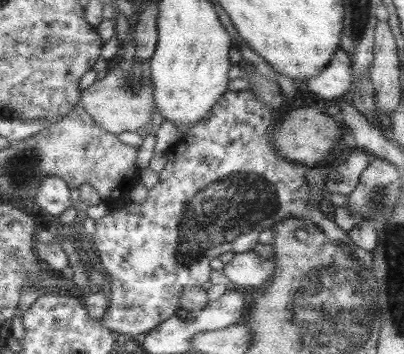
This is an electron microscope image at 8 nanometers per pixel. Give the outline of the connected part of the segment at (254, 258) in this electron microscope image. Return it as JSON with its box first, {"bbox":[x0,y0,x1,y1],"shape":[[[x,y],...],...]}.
{"bbox":[223,251,275,289],"shape":[[[248,251],[245,253],[234,254],[233,260],[224,264],[223,272],[227,278],[231,281],[231,287],[239,286],[247,287],[250,289],[258,289],[263,286],[275,273],[275,264],[272,260],[264,259],[254,251]]]}

